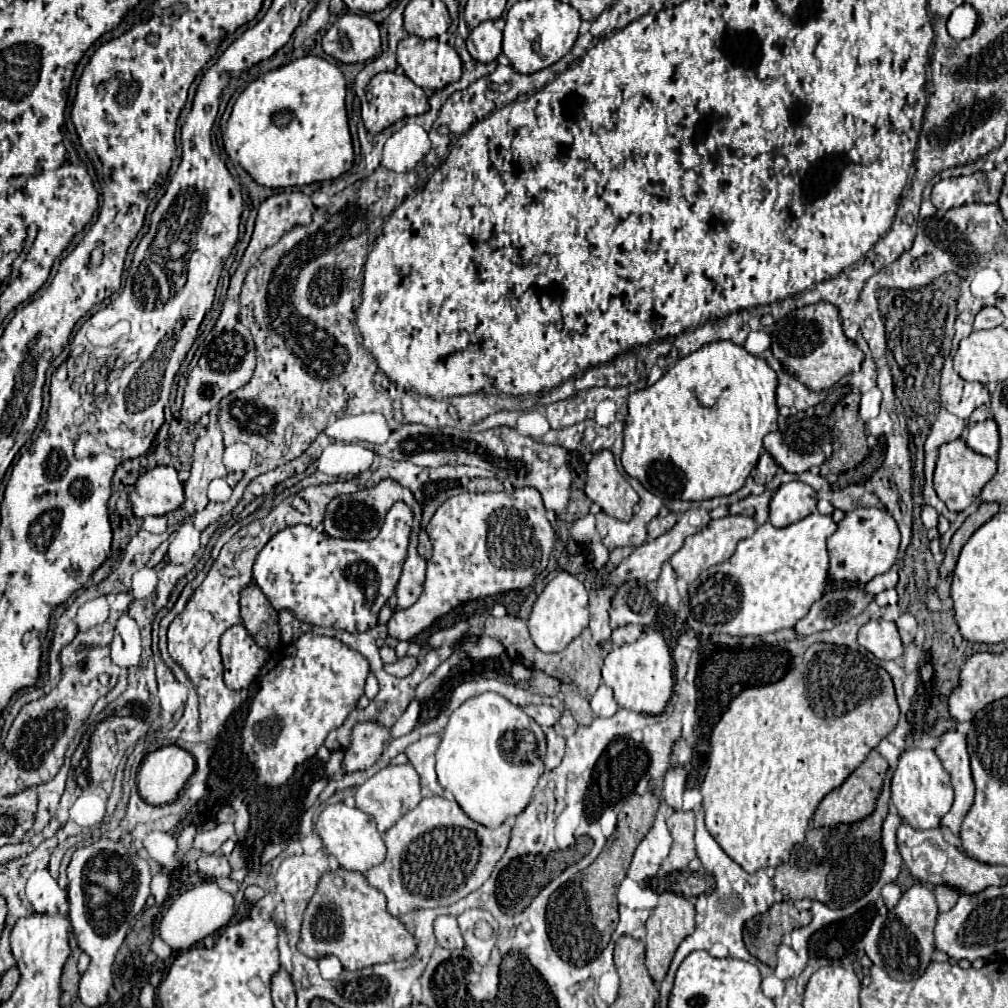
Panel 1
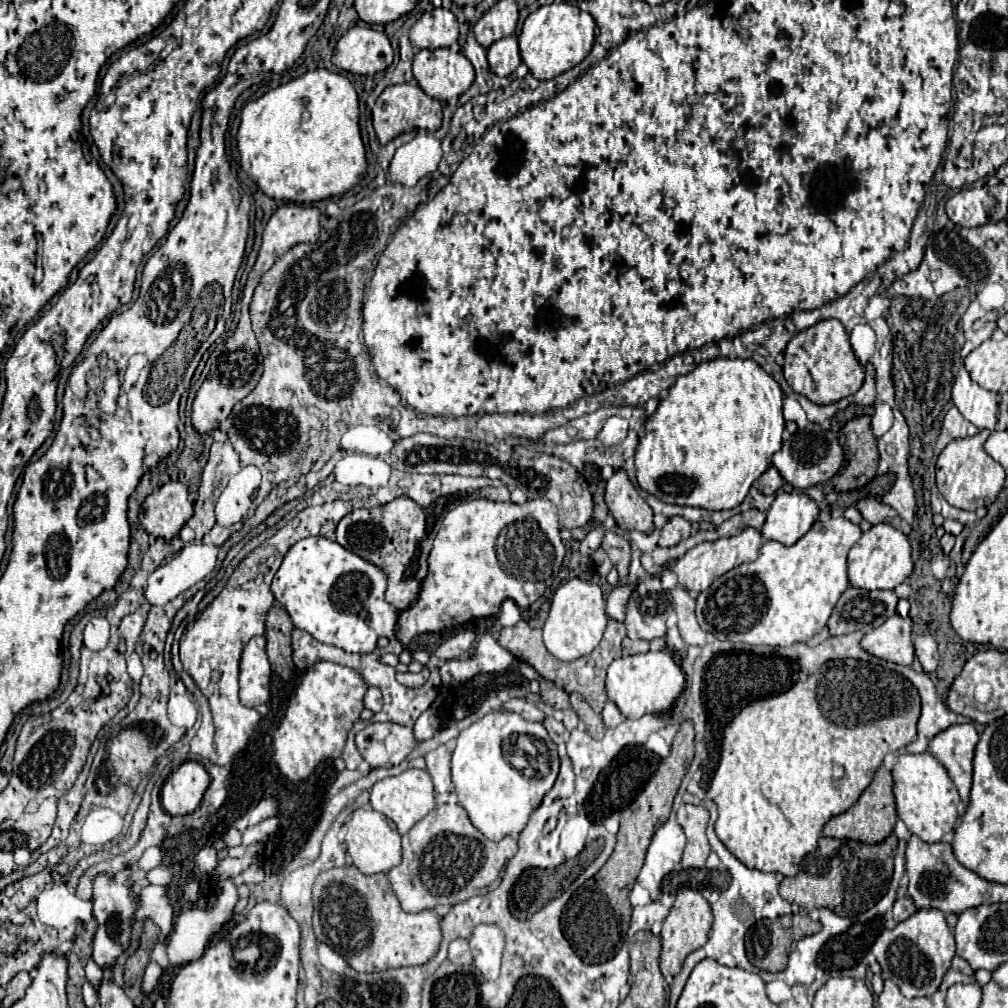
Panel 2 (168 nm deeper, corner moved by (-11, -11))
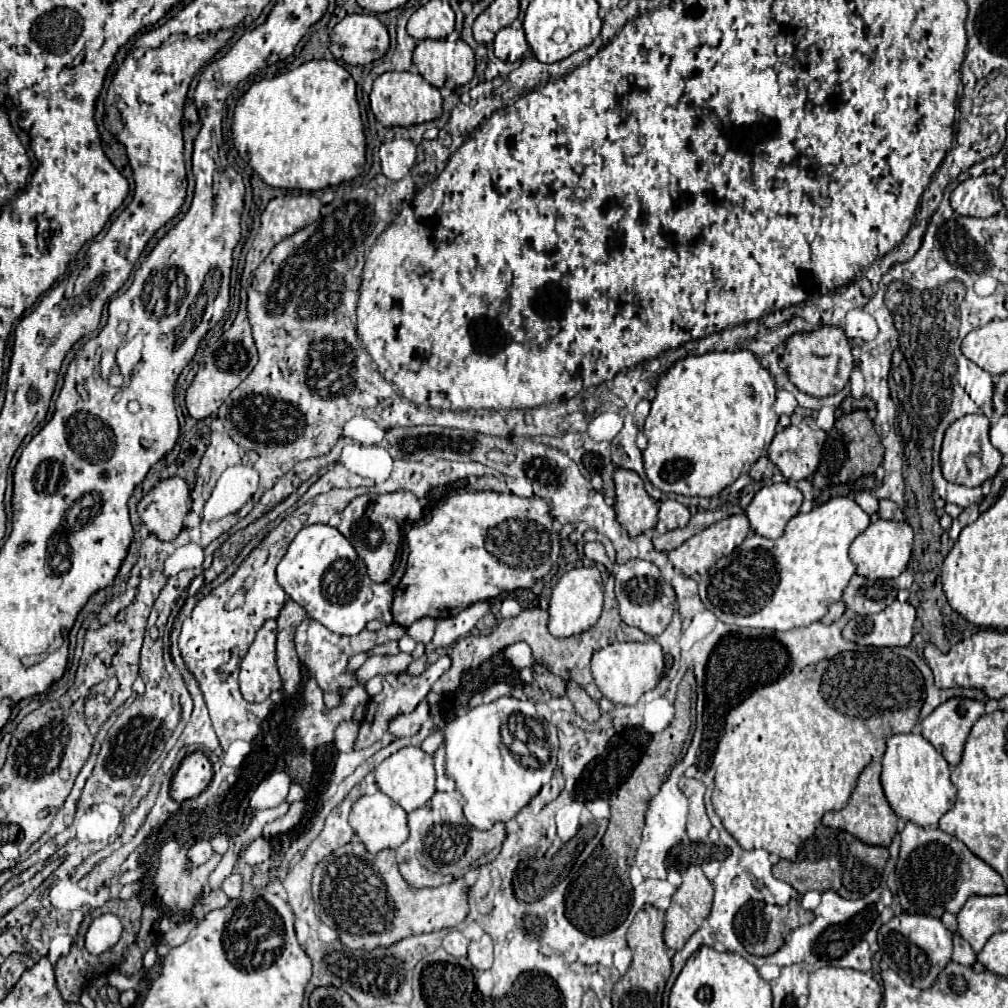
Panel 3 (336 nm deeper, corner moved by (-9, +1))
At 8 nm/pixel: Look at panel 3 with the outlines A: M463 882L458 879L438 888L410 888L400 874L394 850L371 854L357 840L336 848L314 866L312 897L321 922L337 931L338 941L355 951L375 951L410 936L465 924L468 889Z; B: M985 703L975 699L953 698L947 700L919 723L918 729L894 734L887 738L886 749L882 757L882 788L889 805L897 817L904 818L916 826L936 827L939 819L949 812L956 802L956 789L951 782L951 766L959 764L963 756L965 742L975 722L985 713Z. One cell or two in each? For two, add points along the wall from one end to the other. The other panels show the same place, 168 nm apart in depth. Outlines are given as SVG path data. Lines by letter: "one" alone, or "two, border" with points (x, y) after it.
A: one
B: two, border (918, 728), (923, 737), (951, 765)

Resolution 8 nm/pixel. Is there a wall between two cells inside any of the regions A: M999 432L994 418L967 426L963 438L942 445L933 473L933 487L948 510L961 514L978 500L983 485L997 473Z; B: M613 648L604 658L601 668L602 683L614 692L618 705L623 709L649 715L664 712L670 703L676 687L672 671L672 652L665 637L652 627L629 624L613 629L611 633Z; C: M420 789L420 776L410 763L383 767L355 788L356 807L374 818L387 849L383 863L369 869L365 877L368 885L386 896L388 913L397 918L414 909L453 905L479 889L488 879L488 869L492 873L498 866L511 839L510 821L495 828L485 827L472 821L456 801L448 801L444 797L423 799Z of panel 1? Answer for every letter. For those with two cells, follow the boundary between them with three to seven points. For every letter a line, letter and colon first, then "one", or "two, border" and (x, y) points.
A: two, border (963, 438), (962, 440), (972, 450), (996, 460)
B: two, border (644, 627), (636, 640), (621, 645), (613, 644)
C: two, border (422, 798), (402, 815), (382, 833)

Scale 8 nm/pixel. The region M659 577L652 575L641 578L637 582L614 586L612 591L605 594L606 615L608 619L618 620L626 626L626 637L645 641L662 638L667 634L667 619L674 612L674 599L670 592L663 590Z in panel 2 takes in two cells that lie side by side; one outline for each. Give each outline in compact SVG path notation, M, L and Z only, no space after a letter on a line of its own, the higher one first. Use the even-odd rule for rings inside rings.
M650 575L637 581L635 594L625 605L626 637L650 641L667 634L667 619L674 612L674 599L663 590L659 580Z
M628 581L628 583L614 586L612 591L605 594L606 597L606 615L608 619L618 620L618 623L624 623L625 605L629 597L635 594L637 582Z

